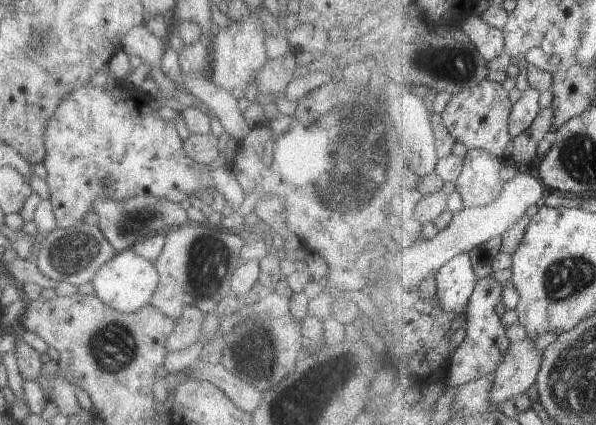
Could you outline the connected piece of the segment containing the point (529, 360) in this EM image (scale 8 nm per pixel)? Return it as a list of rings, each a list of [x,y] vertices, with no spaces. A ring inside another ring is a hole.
[[[526,337],[511,343],[509,352],[495,372],[490,401],[501,403],[513,401],[516,395],[523,395],[531,385],[538,382],[543,365],[543,352],[535,349],[536,339]]]

